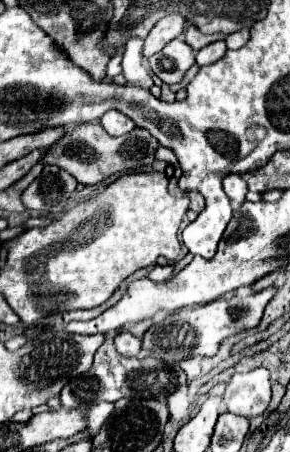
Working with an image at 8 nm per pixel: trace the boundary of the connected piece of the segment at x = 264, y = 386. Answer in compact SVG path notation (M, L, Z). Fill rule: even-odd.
M254 368L244 374L234 374L224 392L224 404L230 412L244 418L254 418L262 414L272 396L270 372L264 368Z

